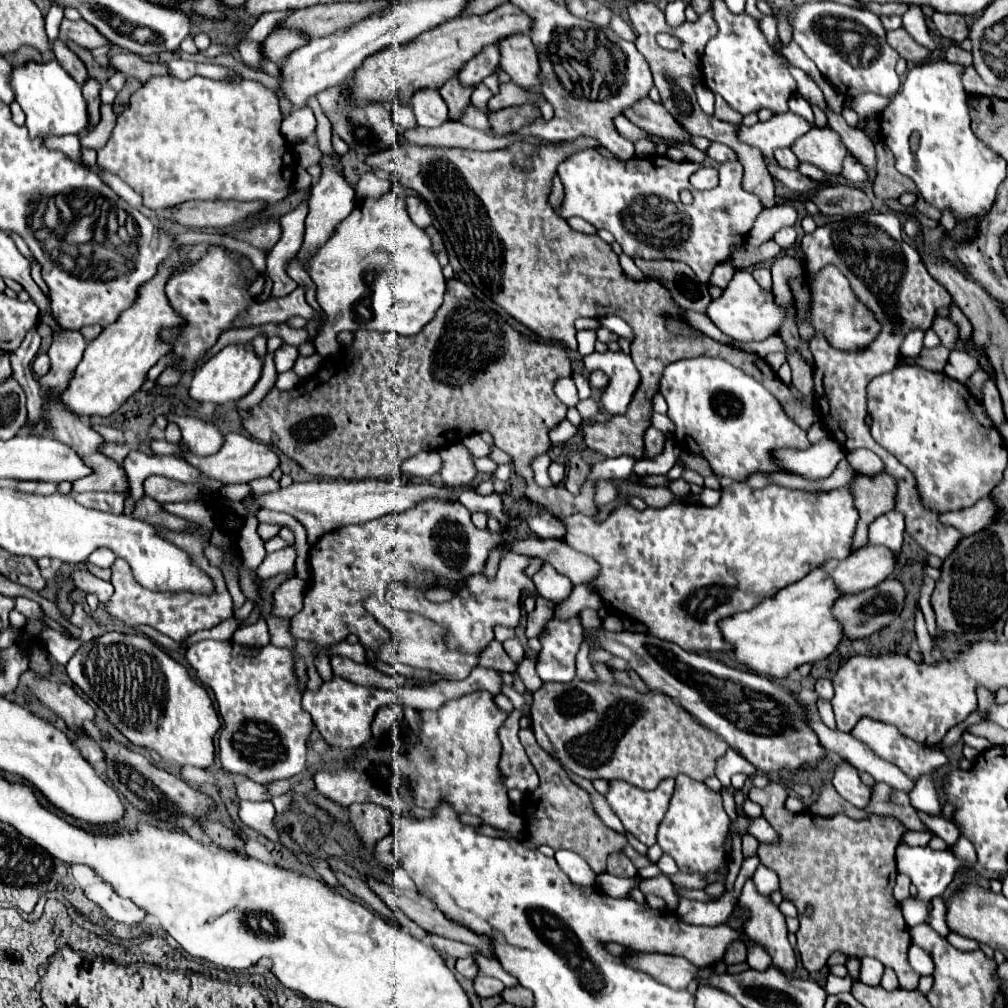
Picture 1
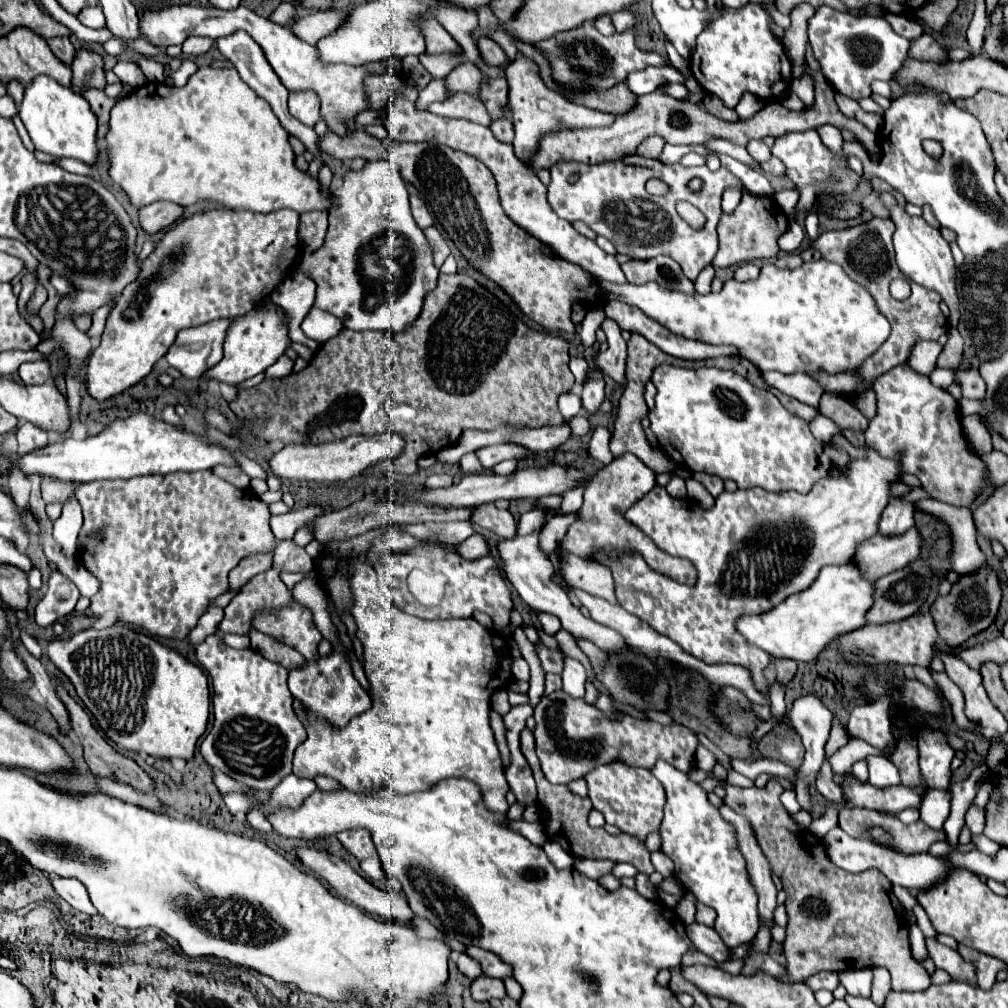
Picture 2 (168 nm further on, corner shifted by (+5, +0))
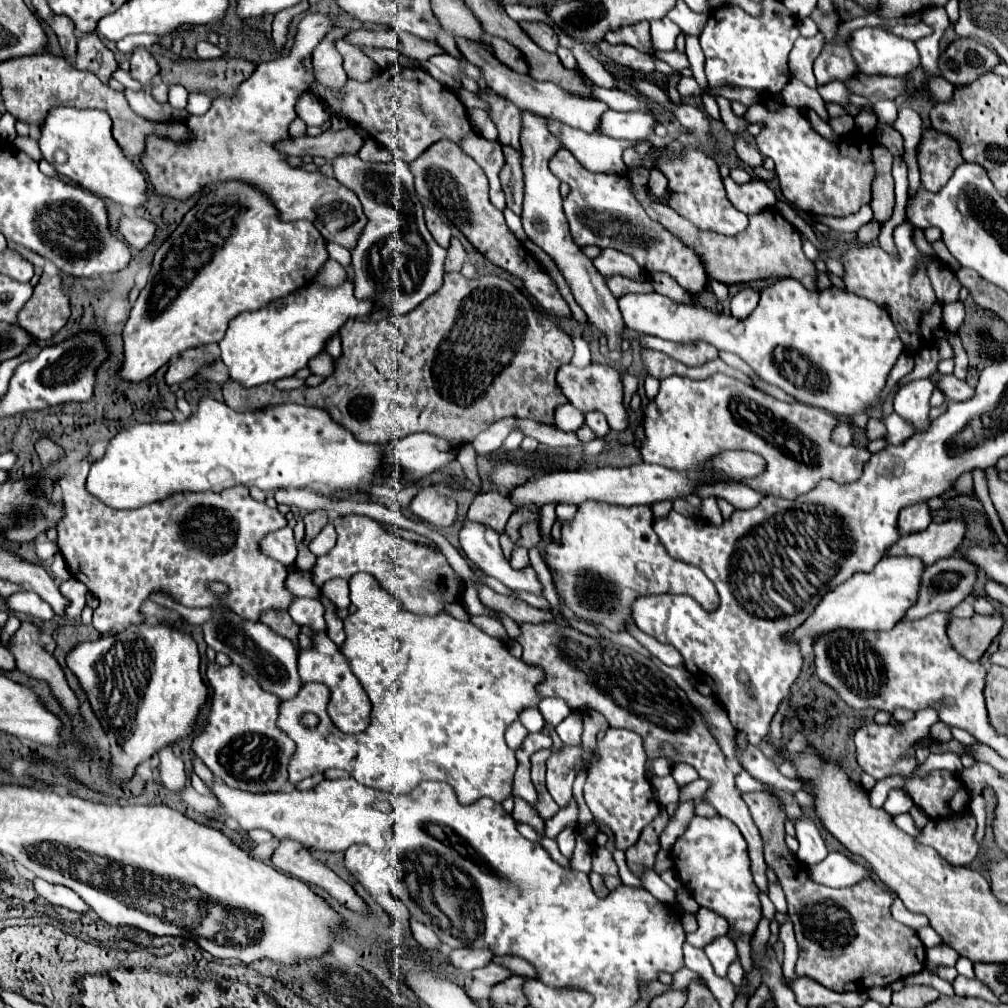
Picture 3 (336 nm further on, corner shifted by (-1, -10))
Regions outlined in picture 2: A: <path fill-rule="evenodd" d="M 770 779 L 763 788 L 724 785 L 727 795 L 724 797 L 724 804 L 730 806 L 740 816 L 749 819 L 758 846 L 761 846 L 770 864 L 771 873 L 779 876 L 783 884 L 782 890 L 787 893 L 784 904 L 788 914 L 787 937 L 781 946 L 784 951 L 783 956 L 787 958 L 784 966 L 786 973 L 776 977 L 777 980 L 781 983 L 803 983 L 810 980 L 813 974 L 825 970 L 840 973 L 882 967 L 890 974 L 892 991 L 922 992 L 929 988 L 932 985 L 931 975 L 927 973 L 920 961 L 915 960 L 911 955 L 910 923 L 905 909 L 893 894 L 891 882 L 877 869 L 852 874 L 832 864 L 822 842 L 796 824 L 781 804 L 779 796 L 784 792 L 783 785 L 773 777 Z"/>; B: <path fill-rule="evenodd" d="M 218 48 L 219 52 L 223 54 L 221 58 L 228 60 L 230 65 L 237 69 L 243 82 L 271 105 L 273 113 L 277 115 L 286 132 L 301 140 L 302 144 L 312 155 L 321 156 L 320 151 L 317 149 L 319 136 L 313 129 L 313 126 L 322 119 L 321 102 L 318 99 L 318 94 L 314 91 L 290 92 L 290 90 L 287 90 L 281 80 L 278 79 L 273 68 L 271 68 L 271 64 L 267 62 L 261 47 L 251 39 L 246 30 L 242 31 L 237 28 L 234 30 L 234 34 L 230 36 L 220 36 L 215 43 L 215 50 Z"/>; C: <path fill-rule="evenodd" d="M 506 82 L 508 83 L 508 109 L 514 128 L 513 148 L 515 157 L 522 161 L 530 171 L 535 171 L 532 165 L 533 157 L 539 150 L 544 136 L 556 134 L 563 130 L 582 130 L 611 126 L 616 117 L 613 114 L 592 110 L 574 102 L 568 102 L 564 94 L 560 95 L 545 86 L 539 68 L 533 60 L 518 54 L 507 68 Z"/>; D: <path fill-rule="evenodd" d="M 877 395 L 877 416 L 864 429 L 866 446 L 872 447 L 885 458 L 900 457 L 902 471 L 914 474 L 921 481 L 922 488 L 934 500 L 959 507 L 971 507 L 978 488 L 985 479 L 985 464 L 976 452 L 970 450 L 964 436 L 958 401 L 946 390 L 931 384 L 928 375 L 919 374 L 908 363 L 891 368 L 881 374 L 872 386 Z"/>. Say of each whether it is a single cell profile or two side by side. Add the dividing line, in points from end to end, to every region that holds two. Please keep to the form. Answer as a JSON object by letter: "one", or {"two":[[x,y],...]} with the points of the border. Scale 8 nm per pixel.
{"A":"one","B":{"two":[[290,92],[287,97],[288,112],[301,122],[312,127]]},"C":"one","D":"one"}

